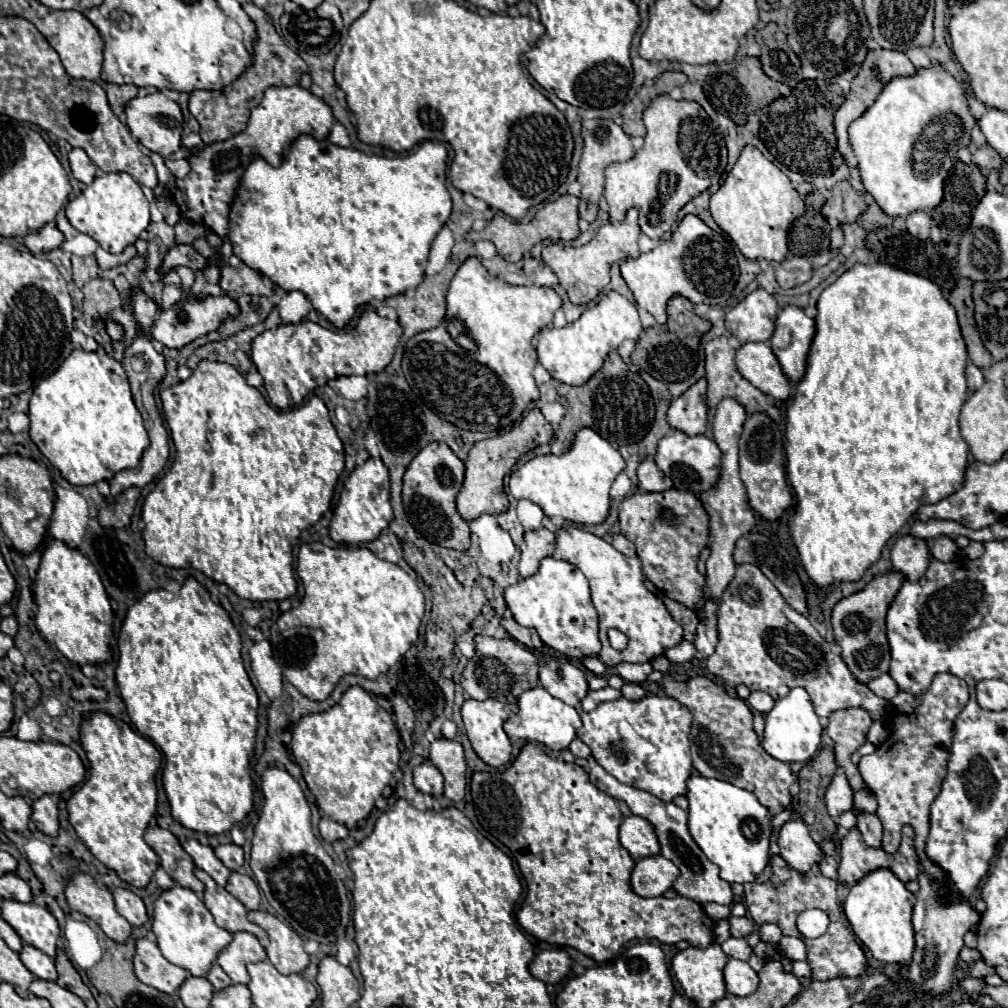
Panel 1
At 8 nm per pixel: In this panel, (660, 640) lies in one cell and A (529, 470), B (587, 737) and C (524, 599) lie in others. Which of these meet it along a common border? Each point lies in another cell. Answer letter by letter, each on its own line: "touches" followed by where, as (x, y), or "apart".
A: touches (572, 523)
B: apart
C: touches (590, 596)

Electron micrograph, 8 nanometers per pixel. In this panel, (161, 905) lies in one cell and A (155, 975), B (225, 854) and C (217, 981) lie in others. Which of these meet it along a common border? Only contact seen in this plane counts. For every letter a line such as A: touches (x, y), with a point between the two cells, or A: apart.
A: touches (165, 957)
B: apart
C: touches (209, 968)

